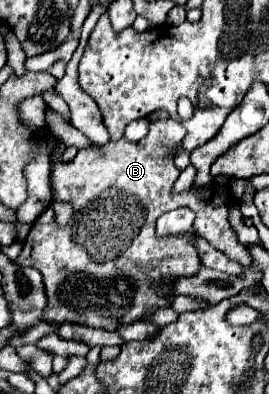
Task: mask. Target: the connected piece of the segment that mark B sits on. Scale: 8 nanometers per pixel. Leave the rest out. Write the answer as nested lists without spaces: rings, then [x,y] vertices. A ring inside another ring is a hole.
[[[152,121],[148,135],[136,143],[120,139],[116,143],[108,142],[98,149],[82,149],[77,152],[74,161],[60,163],[54,167],[52,187],[56,189],[56,199],[62,203],[70,203],[74,215],[68,225],[58,227],[54,211],[46,207],[42,215],[34,221],[30,241],[26,237],[22,253],[16,259],[16,265],[34,267],[44,277],[48,305],[42,321],[54,325],[70,321],[106,331],[116,331],[124,323],[140,321],[144,315],[152,315],[156,309],[168,307],[174,297],[174,293],[168,289],[174,277],[192,277],[202,267],[200,253],[194,241],[200,237],[214,239],[214,247],[222,251],[228,259],[240,263],[242,267],[250,267],[250,253],[246,253],[246,247],[238,243],[236,229],[232,229],[228,221],[228,211],[234,203],[234,195],[228,185],[222,187],[218,183],[212,183],[202,189],[188,189],[180,193],[172,191],[172,185],[180,175],[180,171],[174,167],[174,151],[176,145],[184,139],[184,135],[186,129],[180,121]],[[176,207],[190,207],[196,213],[194,227],[190,229],[190,233],[158,239],[154,233],[156,219]]]

